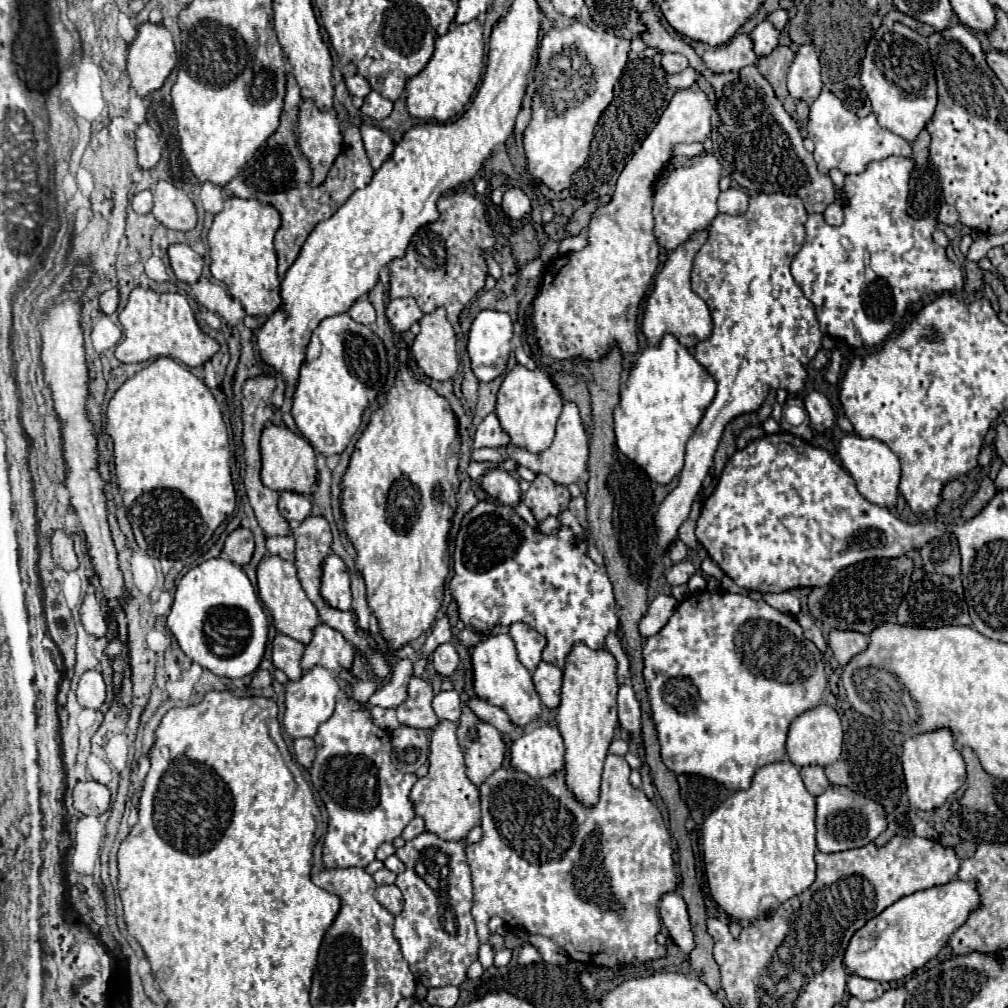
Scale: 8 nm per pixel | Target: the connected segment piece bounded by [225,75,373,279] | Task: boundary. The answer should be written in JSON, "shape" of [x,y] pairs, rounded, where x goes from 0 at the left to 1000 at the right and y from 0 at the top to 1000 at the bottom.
{"shape":[[[285,74],[285,96],[279,112],[279,124],[275,130],[255,148],[255,152],[245,160],[243,166],[223,184],[231,195],[237,197],[257,197],[263,203],[269,203],[279,213],[279,227],[273,233],[273,247],[277,255],[277,275],[281,277],[285,267],[293,261],[299,251],[299,245],[305,233],[313,227],[314,221],[326,217],[356,186],[354,178],[368,178],[370,166],[360,148],[358,132],[354,124],[344,124],[340,130],[340,150],[334,156],[334,162],[328,166],[324,180],[316,186],[311,186],[311,174],[307,174],[307,160],[297,146],[295,130],[295,108],[299,92],[291,74]]]}

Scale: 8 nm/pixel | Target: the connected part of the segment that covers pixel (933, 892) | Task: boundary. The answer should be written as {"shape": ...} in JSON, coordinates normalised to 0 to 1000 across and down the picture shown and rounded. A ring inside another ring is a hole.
{"shape":[[[943,872],[938,878],[928,878],[894,890],[876,906],[854,920],[838,943],[838,959],[866,973],[888,973],[904,967],[908,961],[920,957],[939,938],[945,924],[949,924],[961,908],[973,900],[973,888],[967,874]]]}

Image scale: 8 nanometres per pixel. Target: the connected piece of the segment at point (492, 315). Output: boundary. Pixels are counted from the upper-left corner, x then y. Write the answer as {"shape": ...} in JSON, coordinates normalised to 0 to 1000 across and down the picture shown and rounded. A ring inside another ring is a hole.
{"shape":[[[477,309],[471,314],[465,326],[463,350],[475,378],[489,378],[501,368],[507,350],[507,334],[509,320],[503,311]]]}

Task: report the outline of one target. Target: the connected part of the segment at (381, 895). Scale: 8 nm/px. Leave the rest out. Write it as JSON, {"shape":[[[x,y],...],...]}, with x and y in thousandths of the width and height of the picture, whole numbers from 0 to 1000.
{"shape":[[[378,878],[378,880],[374,880],[372,890],[390,908],[394,908],[400,902],[400,888],[398,888],[394,878]]]}

